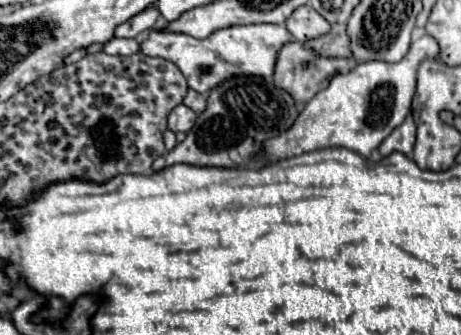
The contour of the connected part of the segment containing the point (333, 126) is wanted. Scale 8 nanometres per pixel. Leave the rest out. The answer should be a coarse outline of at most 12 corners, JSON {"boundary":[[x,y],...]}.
{"boundary":[[430,35],[368,61],[264,143],[278,161],[326,147],[368,157],[410,113]]}

